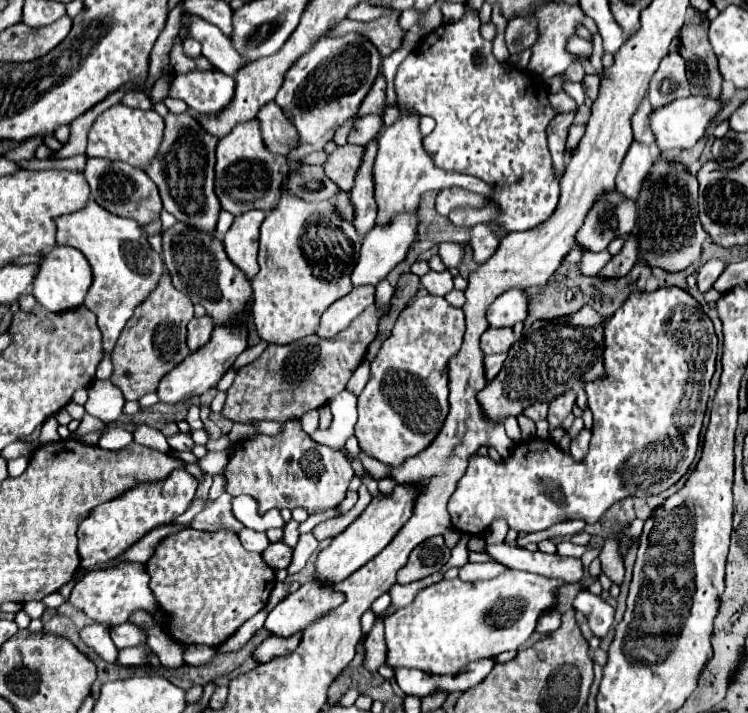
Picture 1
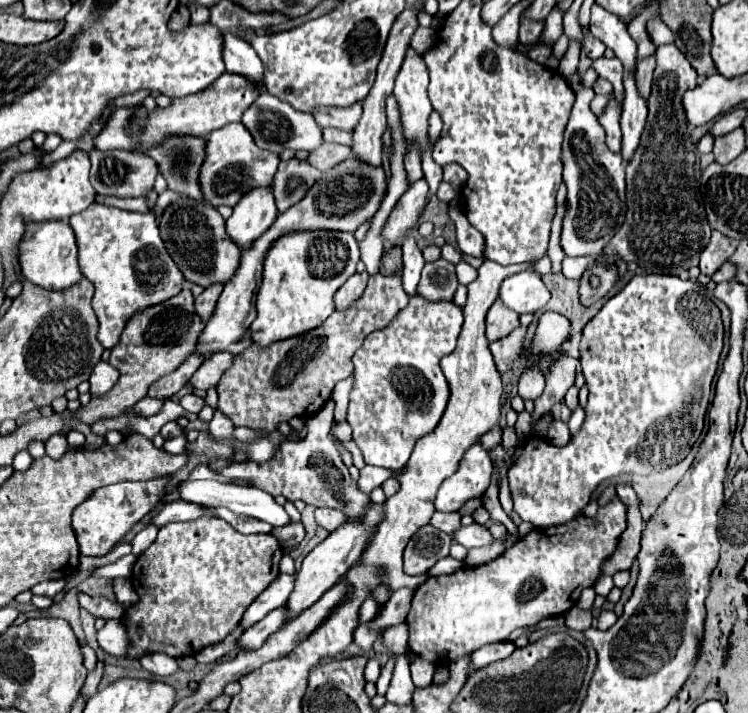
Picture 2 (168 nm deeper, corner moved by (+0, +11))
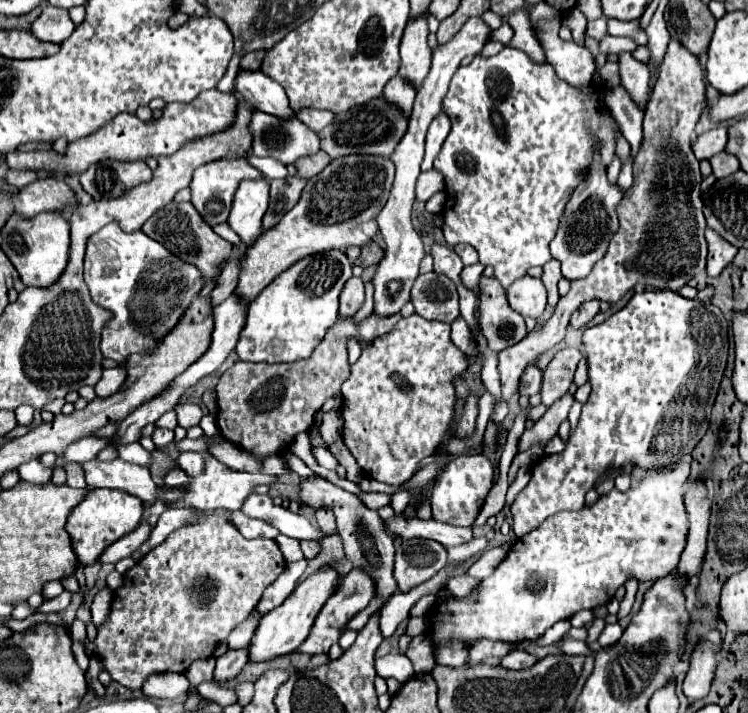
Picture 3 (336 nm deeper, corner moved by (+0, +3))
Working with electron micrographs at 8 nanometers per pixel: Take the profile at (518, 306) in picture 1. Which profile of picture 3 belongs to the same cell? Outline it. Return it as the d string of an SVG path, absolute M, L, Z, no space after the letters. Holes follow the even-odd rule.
M523 276L509 286L507 300L509 300L509 306L521 316L539 318L547 304L547 292L541 278Z

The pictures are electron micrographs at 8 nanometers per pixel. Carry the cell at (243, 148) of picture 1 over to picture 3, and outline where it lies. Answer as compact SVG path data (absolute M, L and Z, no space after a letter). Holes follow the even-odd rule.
M245 158L215 160L215 162L199 166L195 170L193 182L191 182L191 202L209 226L227 222L227 216L231 212L231 204L233 204L233 196L235 196L235 190L239 186L239 180L247 180L247 178L263 178L263 176Z

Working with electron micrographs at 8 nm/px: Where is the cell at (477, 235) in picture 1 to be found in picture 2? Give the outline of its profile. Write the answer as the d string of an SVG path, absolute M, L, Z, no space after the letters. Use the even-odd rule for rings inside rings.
M449 208L449 216L457 226L457 242L459 242L461 252L481 258L483 256L483 234L469 224L467 216L463 216L461 210Z

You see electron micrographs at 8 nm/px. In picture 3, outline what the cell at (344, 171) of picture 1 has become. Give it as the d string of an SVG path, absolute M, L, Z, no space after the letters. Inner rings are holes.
M323 150L317 152L317 154L313 154L313 156L305 156L303 160L297 160L297 162L295 162L297 176L309 180L311 176L317 176L329 162L331 162L331 158L329 158Z

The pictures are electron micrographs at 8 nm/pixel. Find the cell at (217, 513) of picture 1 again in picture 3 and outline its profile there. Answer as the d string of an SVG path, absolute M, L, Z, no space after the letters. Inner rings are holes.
M139 524L133 532L129 532L123 538L119 538L115 544L107 546L103 550L103 556L99 556L99 564L107 564L107 562L113 562L115 564L115 562L131 556L143 544L143 540L147 540L149 532L151 532L151 526Z

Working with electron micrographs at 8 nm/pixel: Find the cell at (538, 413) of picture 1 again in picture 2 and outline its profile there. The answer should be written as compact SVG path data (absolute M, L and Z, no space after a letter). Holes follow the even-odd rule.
M529 368L519 378L519 396L523 400L537 400L543 394L545 378L537 368Z

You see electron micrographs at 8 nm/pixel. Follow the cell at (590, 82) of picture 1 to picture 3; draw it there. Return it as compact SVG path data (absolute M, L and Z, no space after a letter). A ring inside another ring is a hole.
M617 86L606 90L605 103L613 118L619 122L623 136L631 144L631 154L639 152L639 144L643 140L643 111L631 100L623 86Z

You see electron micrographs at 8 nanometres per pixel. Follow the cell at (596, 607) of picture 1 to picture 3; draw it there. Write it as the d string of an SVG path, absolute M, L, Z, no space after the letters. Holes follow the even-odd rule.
M607 624L605 630L603 630L603 634L599 636L599 644L601 644L603 648L613 646L615 642L619 642L621 634L623 634L623 628L621 628L619 624Z

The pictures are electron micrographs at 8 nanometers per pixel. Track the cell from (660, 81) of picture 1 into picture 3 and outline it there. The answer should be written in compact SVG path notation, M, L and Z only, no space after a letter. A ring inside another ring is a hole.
M671 40L661 64L661 74L655 84L655 90L647 102L645 108L645 122L643 122L643 144L633 160L633 186L623 194L623 200L619 202L617 216L619 216L619 230L609 242L609 248L603 256L603 260L595 262L595 268L589 272L589 276L571 282L571 290L559 298L559 304L555 306L555 312L551 320L538 331L528 333L525 340L517 342L515 346L505 348L499 352L499 372L501 372L501 390L503 400L509 400L517 388L519 388L519 376L525 370L527 362L535 360L545 350L559 344L565 336L569 316L585 302L589 300L601 300L615 304L621 300L631 288L637 284L641 286L653 286L657 290L673 290L677 292L683 288L693 276L705 272L707 262L707 242L705 242L705 216L703 216L703 202L701 202L701 172L699 172L699 160L695 158L691 150L691 132L695 130L695 124L701 116L701 110L705 108L705 80L703 70L699 66L699 60L695 54L691 54L683 44L677 40Z

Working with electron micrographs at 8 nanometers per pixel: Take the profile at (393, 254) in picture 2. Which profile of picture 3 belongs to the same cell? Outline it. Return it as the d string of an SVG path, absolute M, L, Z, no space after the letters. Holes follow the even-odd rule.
M369 242L367 246L361 248L361 256L359 256L359 262L363 266L369 266L369 264L379 264L383 258L383 250L375 244L375 242Z

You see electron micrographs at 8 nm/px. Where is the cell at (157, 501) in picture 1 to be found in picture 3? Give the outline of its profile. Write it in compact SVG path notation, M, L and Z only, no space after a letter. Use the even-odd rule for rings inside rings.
M111 488L89 490L87 496L73 508L65 524L65 530L71 536L71 544L79 562L93 564L109 544L113 544L115 540L119 540L121 536L129 534L139 526L141 514L143 514L143 502L137 496Z

